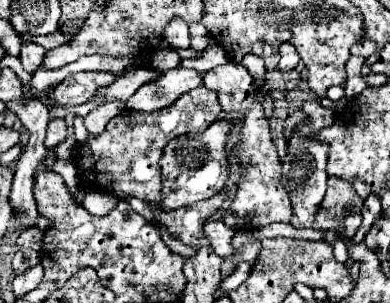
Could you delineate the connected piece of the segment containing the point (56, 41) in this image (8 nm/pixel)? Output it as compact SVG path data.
M61 31L43 36L32 36L28 33L21 35L21 39L25 39L25 41L35 41L35 43L41 43L46 51L55 49L63 45L63 43L71 41L73 37L75 37L75 33L73 33L73 35L63 35Z

